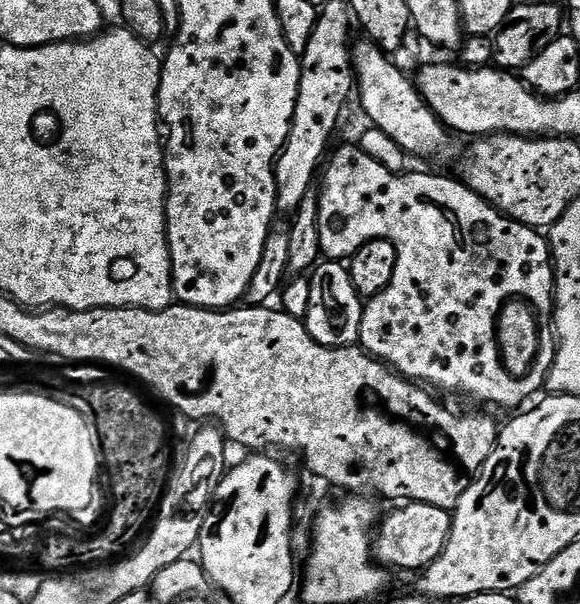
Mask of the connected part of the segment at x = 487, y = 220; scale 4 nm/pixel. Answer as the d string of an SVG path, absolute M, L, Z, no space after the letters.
M356 144L334 150L322 174L324 187L318 190L322 236L320 253L328 260L348 260L370 240L390 240L398 252L396 280L365 305L359 345L373 358L380 359L384 365L391 366L396 373L417 384L437 386L452 394L465 394L488 406L515 411L525 405L523 402L531 394L541 393L542 382L535 376L515 378L508 374L500 357L497 322L500 310L508 302L527 302L539 319L538 366L544 372L552 367L556 355L556 332L553 329L556 271L552 265L552 247L549 239L540 235L543 233L539 229L506 217L463 181L428 173L390 172L390 168L366 156L366 152L362 152Z

